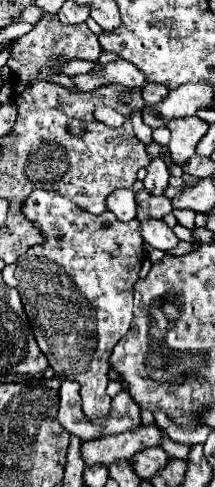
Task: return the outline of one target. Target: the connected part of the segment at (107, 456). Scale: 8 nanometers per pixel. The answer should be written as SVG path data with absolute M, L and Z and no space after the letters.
M141 425L139 429L125 431L119 435L109 435L101 439L91 439L81 443L81 459L87 467L111 465L119 459L129 461L137 451L145 447L155 447L161 443L163 431L157 425Z

